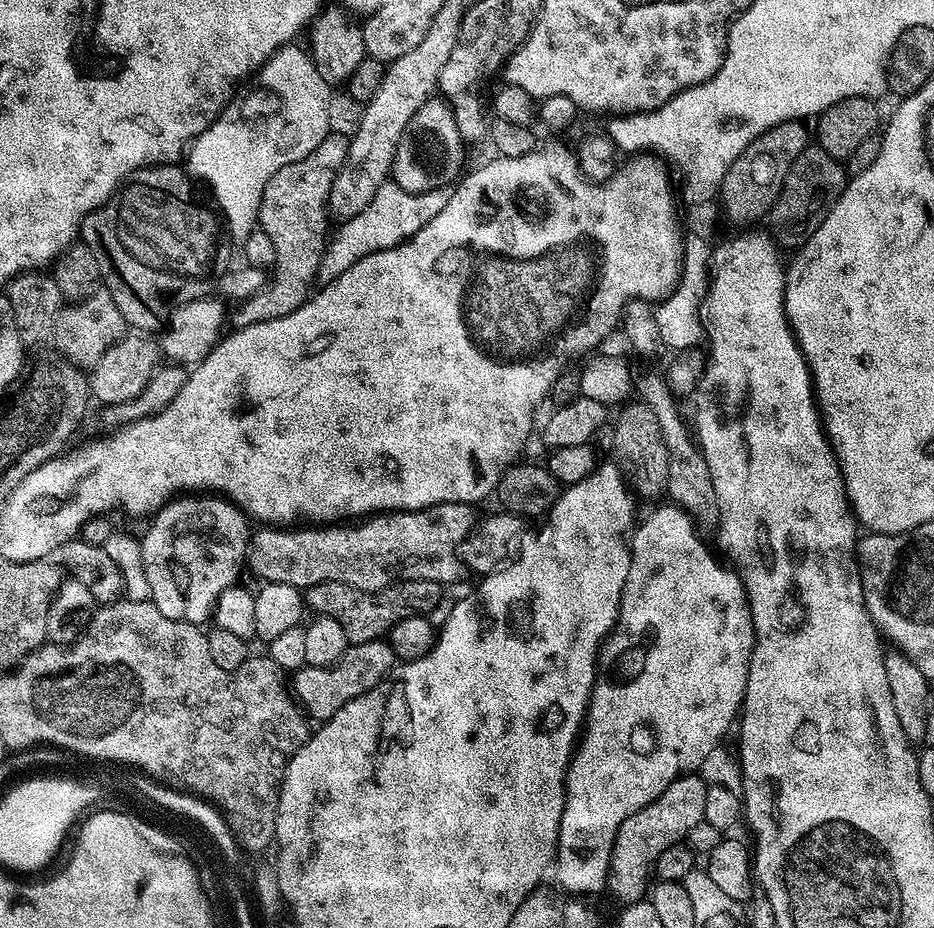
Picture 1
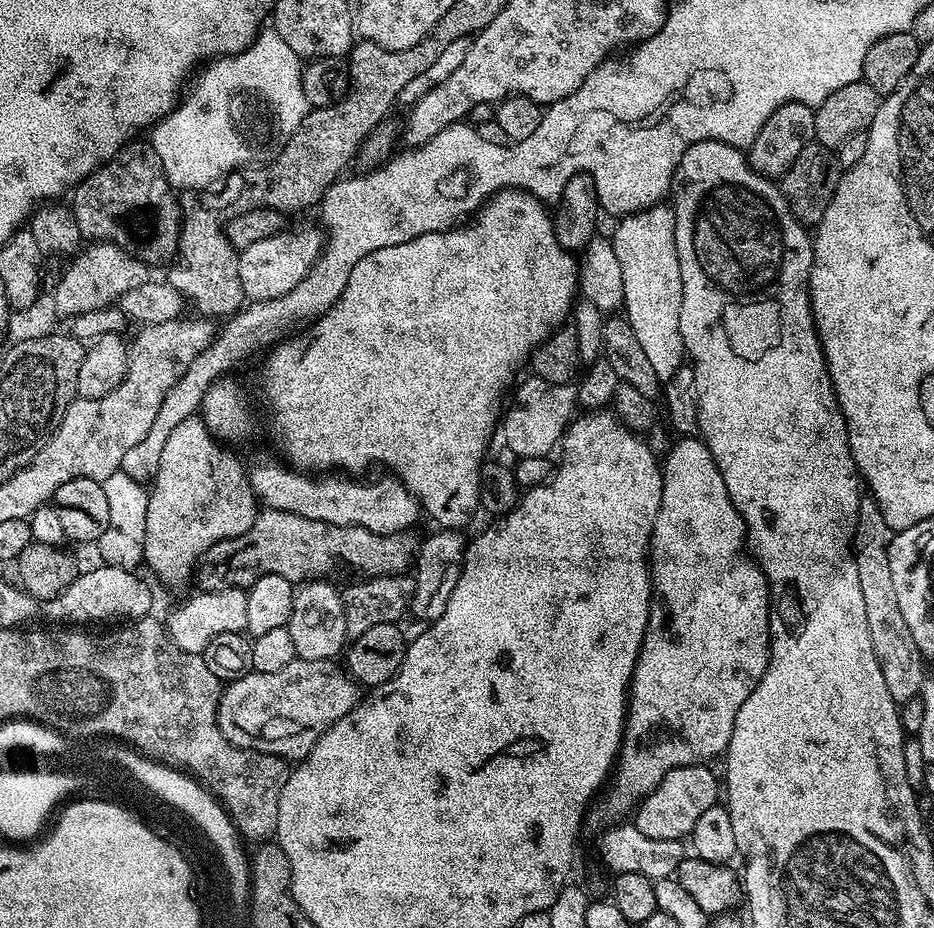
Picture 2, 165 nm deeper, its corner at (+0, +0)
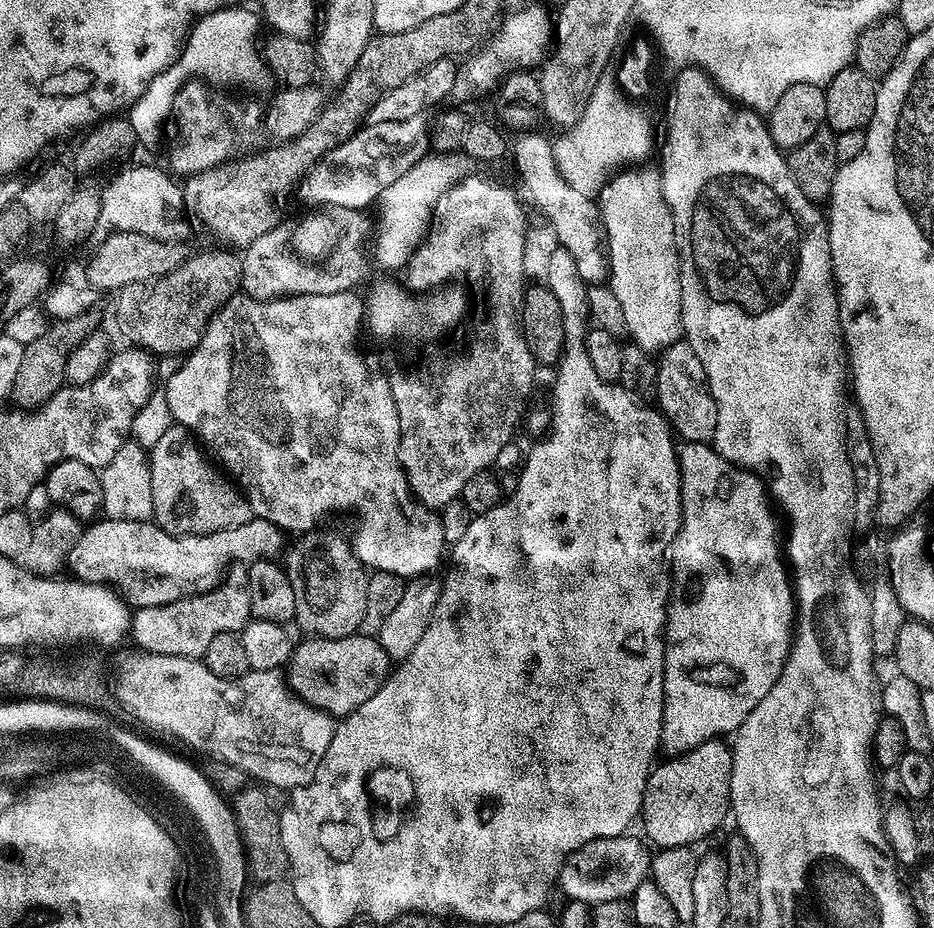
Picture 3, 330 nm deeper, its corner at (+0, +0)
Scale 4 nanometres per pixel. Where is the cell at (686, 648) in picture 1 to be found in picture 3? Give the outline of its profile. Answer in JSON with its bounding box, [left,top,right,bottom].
[660,442,798,754]

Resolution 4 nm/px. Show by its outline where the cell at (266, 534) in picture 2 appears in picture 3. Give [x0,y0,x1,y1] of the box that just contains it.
[67,518,286,610]

